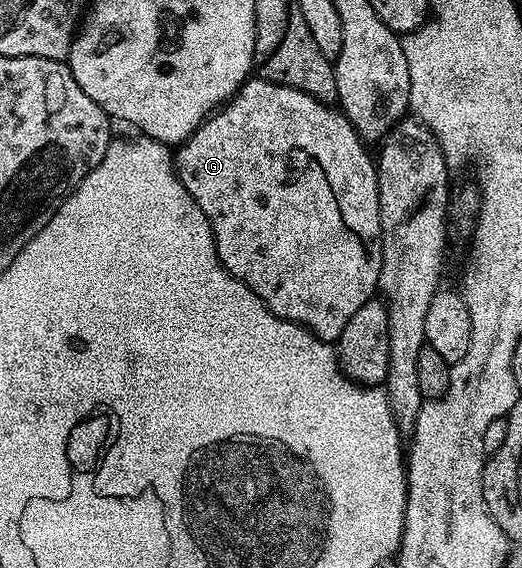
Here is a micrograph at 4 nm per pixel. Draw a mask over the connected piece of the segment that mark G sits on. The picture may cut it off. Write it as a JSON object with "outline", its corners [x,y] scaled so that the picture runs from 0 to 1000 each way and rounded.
{"outline":[[[479,136],[454,164],[400,202],[385,217],[381,227],[345,252],[335,264],[335,290],[339,294],[339,315],[366,338],[374,359],[389,366],[397,387],[408,403],[408,421],[420,458],[527,556],[534,556],[544,567],[571,567],[573,572],[596,583],[605,595],[621,602],[644,604],[646,593],[665,577],[665,563],[695,542],[724,516],[726,479],[730,477],[730,396],[726,394],[726,331],[722,329],[722,287],[713,269],[705,271],[701,252],[680,232],[672,211],[663,201],[655,201],[644,185],[603,176],[603,169],[588,169],[588,162],[573,162],[565,155],[550,155],[542,148],[515,144],[510,137]]]}

